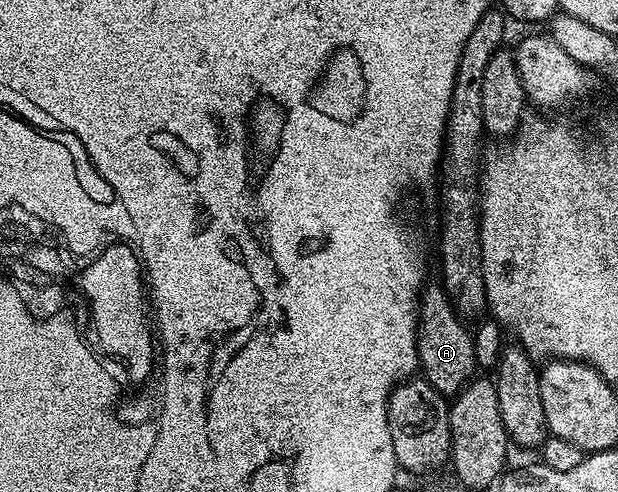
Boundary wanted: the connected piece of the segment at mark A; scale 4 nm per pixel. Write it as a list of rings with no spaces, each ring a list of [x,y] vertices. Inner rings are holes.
[[[426,289],[419,298],[419,325],[417,327],[419,370],[425,381],[431,383],[441,394],[453,396],[474,377],[478,369],[473,334],[470,327],[465,327],[468,325],[461,315],[453,309],[444,289],[428,290]]]

